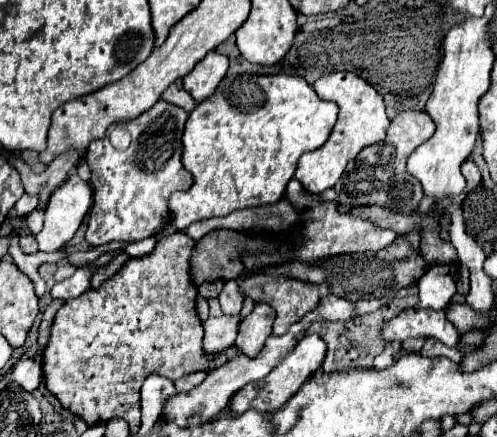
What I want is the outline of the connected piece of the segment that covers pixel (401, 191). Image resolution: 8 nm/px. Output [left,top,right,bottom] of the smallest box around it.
[305,110,435,214]

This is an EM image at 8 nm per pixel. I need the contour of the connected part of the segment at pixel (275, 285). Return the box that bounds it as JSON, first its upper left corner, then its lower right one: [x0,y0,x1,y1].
[239,274,319,334]

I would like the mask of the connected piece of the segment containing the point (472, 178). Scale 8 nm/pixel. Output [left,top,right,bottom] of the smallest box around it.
[451,160,481,202]

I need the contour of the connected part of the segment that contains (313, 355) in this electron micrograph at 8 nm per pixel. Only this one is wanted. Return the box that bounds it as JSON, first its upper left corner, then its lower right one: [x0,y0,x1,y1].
[229,336,325,414]

